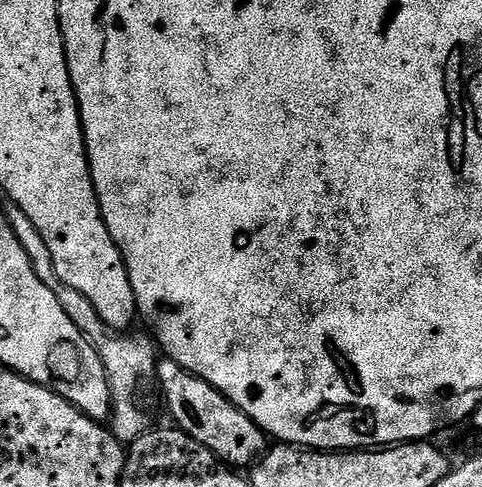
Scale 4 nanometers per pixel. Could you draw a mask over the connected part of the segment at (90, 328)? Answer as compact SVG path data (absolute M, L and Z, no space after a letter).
M60 286L57 294L59 304L65 309L65 313L77 325L77 329L81 329L84 335L91 340L105 365L105 373L111 390L111 414L109 416L111 434L117 437L119 443L134 444L142 439L149 430L147 411L143 408L142 401L139 400L139 386L142 385L143 374L146 373L147 366L151 363L152 344L150 342L147 344L143 339L134 339L133 336L127 335L131 333L111 330L101 321L97 309L93 309L93 305L89 305L89 301L85 301L85 297L81 293Z

